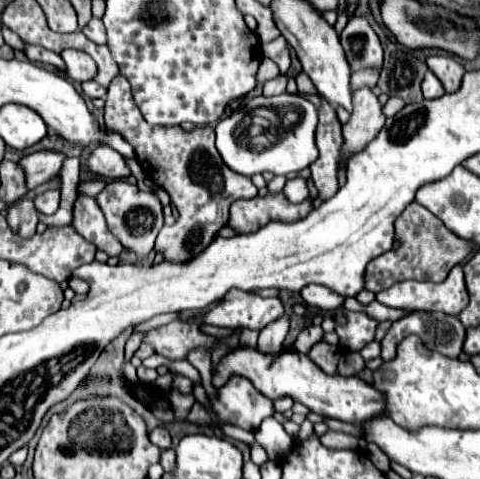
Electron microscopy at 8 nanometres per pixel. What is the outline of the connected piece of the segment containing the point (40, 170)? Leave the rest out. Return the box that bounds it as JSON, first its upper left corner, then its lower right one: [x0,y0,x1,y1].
[19,151,65,189]

